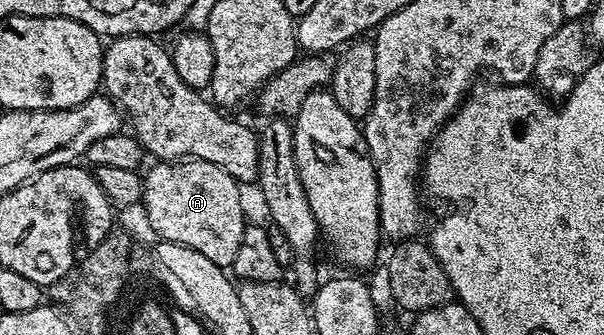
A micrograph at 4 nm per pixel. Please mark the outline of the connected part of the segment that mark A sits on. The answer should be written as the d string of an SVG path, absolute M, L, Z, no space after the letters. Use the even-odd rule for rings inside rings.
M186 158L185 161L159 162L154 165L143 178L142 207L146 209L146 217L153 231L158 234L156 236L161 240L192 247L222 268L233 266L246 226L241 184L223 168L206 160Z

